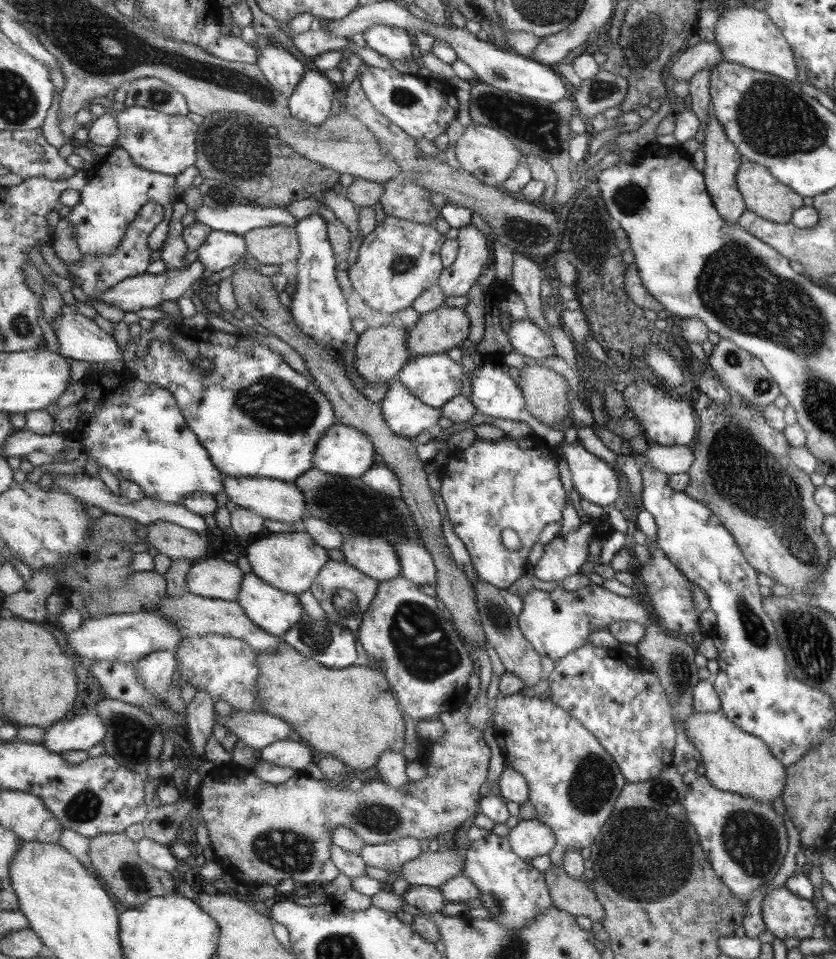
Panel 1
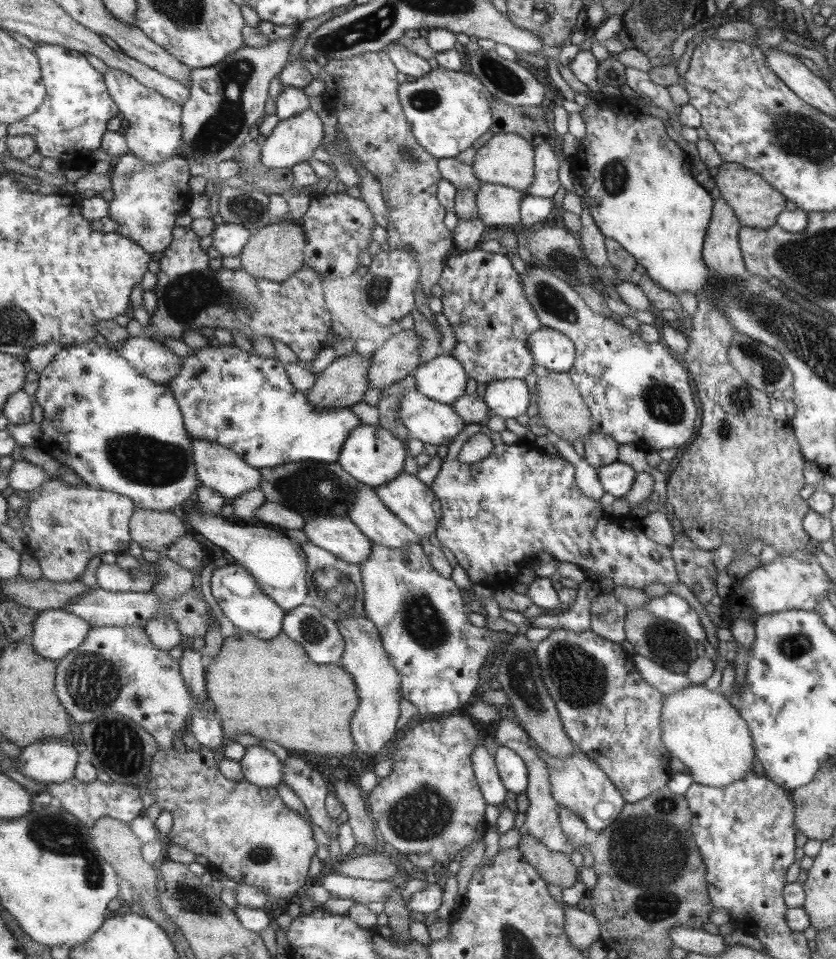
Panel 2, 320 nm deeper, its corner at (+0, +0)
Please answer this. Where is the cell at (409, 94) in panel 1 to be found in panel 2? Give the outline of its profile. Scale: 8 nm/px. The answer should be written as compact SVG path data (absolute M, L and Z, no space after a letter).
M439 66L421 78L407 79L400 84L400 104L412 125L413 136L437 160L461 154L487 132L493 119L492 98L475 76Z

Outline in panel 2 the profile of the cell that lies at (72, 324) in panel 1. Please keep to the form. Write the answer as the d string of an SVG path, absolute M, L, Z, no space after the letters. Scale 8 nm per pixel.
M141 335L126 340L119 352L135 366L141 376L169 385L183 370L183 359L163 343Z

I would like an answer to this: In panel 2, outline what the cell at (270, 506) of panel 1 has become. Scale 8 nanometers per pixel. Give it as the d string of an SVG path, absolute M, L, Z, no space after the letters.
M193 440L192 456L195 456L200 483L217 490L225 498L236 499L241 493L259 489L261 486L261 471L247 464L229 447L206 440Z

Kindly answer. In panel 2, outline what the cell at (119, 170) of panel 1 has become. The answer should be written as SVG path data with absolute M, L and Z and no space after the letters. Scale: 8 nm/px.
M133 153L121 156L111 170L114 198L109 202L109 218L119 225L116 232L137 242L147 253L167 251L174 240L175 220L193 198L189 163L182 156L157 164L141 160Z

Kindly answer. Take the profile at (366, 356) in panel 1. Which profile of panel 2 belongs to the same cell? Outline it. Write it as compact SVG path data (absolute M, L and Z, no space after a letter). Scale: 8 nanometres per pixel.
M351 354L339 355L329 366L315 374L313 385L304 391L309 404L315 408L347 408L361 402L363 392L368 388L368 368L371 366L371 356Z

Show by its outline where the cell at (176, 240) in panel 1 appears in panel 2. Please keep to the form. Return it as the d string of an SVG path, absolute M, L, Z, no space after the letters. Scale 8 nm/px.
M191 226L176 228L171 247L158 262L159 307L143 335L159 342L166 336L182 339L185 332L199 332L203 327L239 331L247 338L257 335L284 342L297 353L298 360L311 362L326 346L329 335L329 312L323 296L323 280L317 271L303 267L281 282L254 277L242 269L217 270L208 252L201 248L201 242Z

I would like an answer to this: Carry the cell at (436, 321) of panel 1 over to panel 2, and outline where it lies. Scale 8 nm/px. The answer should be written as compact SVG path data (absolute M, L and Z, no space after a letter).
M395 328L393 334L374 350L366 379L368 388L383 390L412 374L419 364L420 337L414 330Z

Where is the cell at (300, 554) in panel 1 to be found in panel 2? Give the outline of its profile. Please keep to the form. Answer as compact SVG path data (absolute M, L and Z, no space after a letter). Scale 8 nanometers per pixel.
M189 509L187 522L198 534L221 548L230 559L249 569L258 584L288 613L308 602L307 560L303 549L287 535L260 523L245 524L205 510Z

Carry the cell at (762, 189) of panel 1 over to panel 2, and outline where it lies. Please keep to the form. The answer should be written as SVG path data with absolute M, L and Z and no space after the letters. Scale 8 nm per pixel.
M722 163L714 177L715 187L719 197L728 202L729 209L733 210L740 220L741 227L765 229L776 225L777 216L785 210L786 199L784 194L773 189L760 173L752 172L742 164Z

